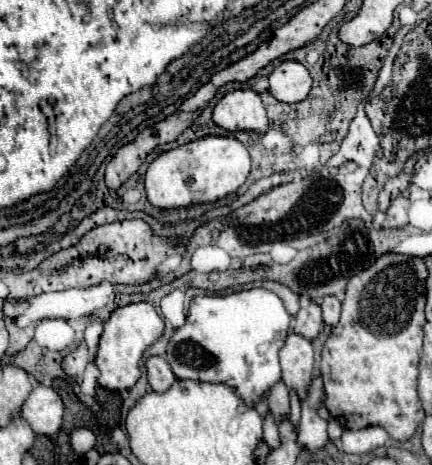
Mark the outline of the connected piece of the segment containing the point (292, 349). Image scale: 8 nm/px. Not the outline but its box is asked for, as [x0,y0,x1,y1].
[280,333,314,401]

